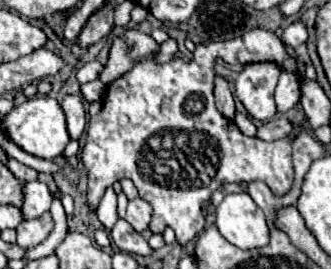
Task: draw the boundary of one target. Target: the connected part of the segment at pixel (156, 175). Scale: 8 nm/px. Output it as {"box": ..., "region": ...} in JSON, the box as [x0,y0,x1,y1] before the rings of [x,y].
{"box":[81,27,299,245],"region":[[[259,27],[231,41],[199,43],[189,63],[181,61],[180,65],[180,59],[177,57],[167,63],[157,63],[151,59],[139,61],[129,73],[115,79],[107,87],[103,109],[99,111],[99,115],[91,117],[87,141],[81,147],[81,159],[89,171],[89,189],[87,189],[89,207],[99,205],[107,185],[113,185],[123,177],[129,177],[139,189],[139,197],[143,197],[153,207],[153,219],[149,229],[163,231],[165,227],[173,227],[177,233],[177,241],[185,245],[193,241],[199,231],[203,231],[209,197],[223,183],[241,183],[241,181],[249,183],[259,179],[267,183],[275,195],[285,195],[285,191],[293,187],[292,138],[287,137],[267,143],[257,137],[243,135],[232,120],[223,117],[217,111],[213,84],[216,75],[214,70],[216,59],[227,59],[227,63],[231,65],[241,63],[241,66],[245,63],[255,63],[255,61],[275,61],[283,69],[299,71],[295,61],[287,57],[281,39],[275,33]]]}

